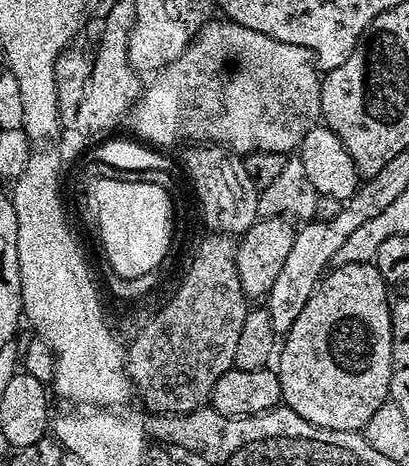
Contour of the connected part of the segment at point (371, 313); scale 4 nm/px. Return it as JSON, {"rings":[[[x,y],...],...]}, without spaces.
{"rings":[[[364,261],[363,263],[351,263],[350,265],[337,265],[332,271],[326,272],[320,285],[314,289],[311,299],[307,299],[307,307],[299,311],[299,319],[291,323],[291,331],[284,334],[283,344],[279,349],[279,356],[275,361],[275,372],[281,384],[281,400],[284,408],[295,411],[307,423],[315,423],[324,429],[334,429],[335,431],[354,431],[364,430],[367,419],[379,411],[379,407],[384,401],[390,400],[389,384],[392,379],[392,311],[391,298],[389,299],[390,286],[379,275],[376,264]]]}

